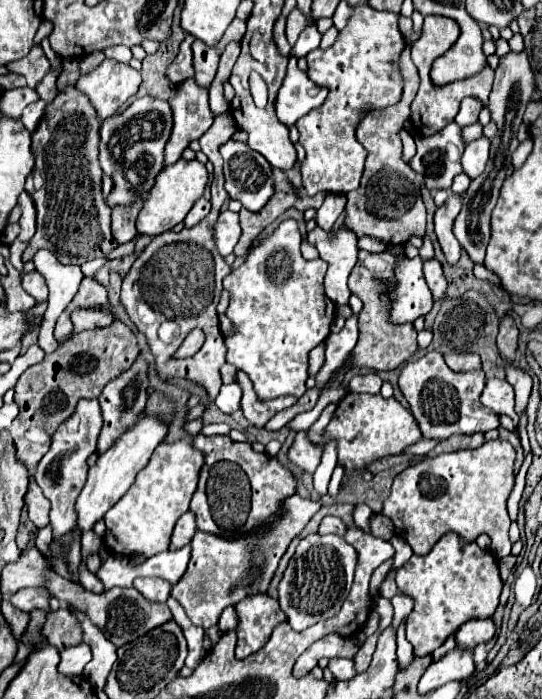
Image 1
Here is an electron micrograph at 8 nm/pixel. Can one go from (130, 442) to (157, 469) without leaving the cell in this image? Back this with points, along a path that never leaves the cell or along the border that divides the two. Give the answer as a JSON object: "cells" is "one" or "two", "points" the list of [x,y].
{"cells":"two","points":[[103,520],[105,513],[131,488],[137,473],[149,464],[155,449],[164,442]]}

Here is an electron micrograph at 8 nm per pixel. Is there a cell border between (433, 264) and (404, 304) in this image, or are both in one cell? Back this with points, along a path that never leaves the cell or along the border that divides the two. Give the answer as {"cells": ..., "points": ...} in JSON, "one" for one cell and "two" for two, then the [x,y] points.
{"cells":"two","points":[[424,260],[423,273],[425,281],[427,281],[427,285],[431,289],[433,301],[435,302]]}

